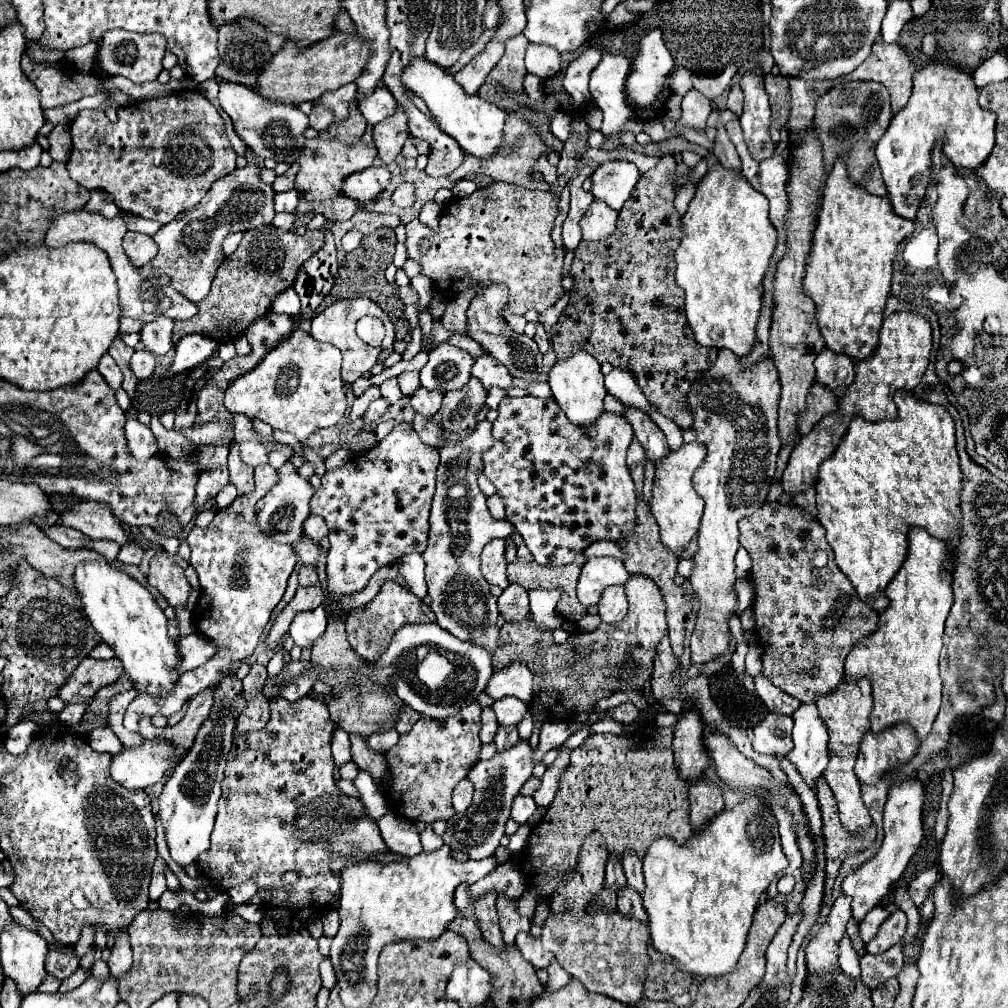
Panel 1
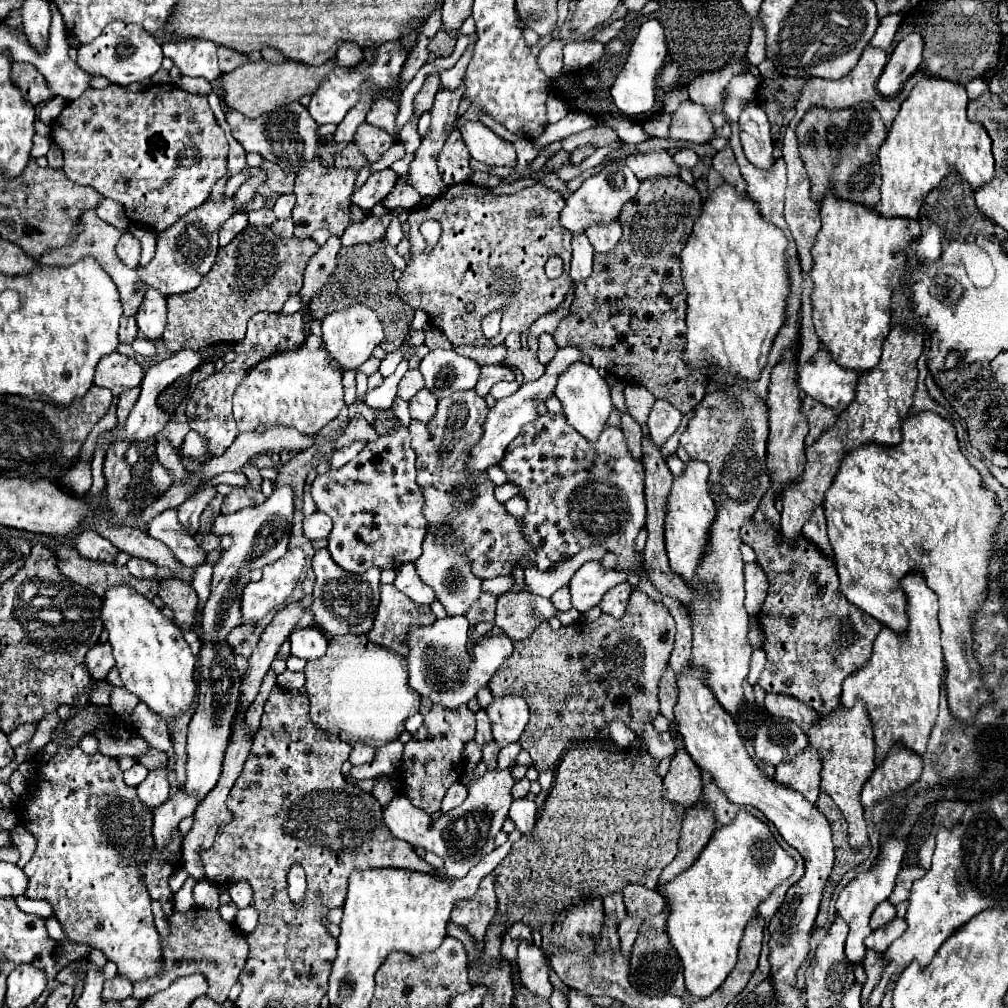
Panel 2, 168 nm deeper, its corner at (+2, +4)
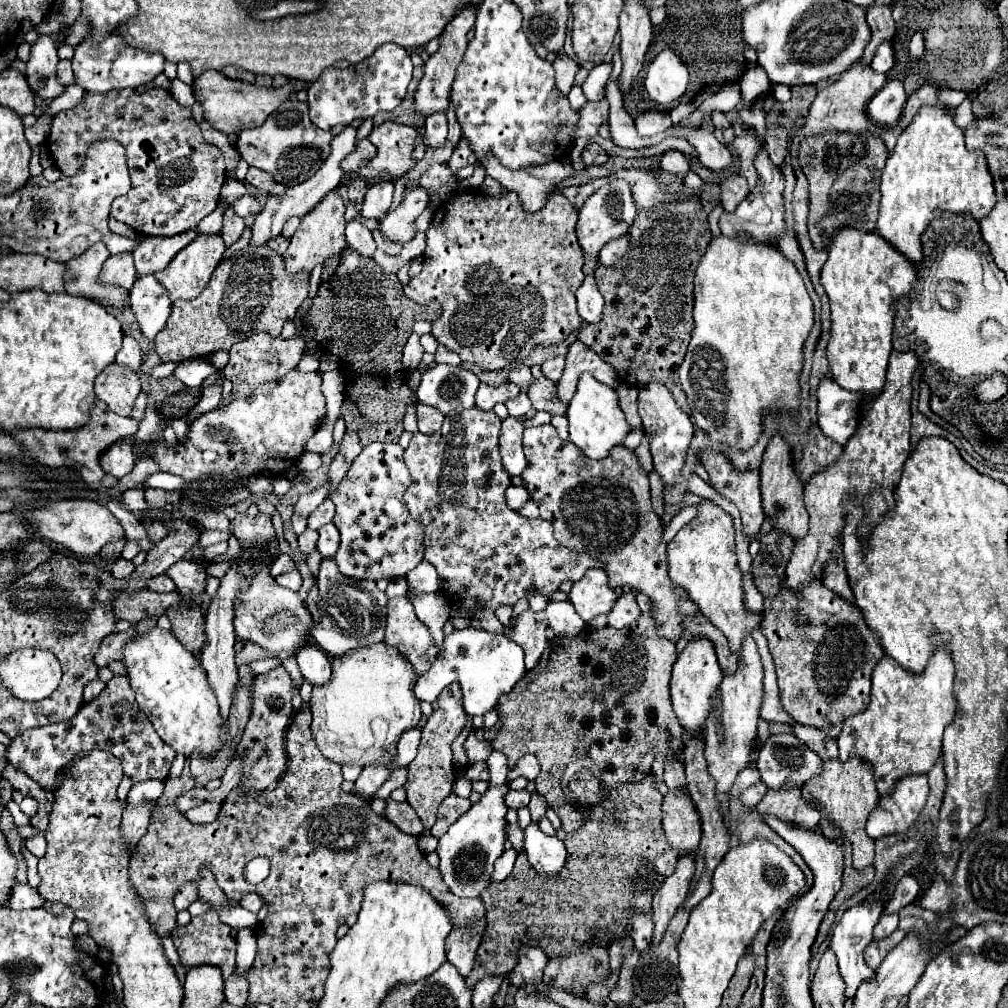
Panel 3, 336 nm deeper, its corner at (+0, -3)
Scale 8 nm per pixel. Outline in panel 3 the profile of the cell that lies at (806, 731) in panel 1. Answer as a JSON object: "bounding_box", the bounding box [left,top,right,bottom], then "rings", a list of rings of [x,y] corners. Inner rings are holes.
{"bounding_box":[754,787,822,829],"rings":[[[782,787],[778,791],[768,789],[762,801],[754,807],[754,811],[776,815],[788,823],[802,825],[808,829],[816,829],[822,817],[816,807],[804,801],[800,787]]]}

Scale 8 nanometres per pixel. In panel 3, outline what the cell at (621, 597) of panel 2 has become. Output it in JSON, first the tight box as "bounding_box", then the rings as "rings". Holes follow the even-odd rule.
{"bounding_box":[608,591,640,629],"rings":[[[628,591],[628,593],[622,593],[618,597],[616,605],[608,613],[608,625],[610,627],[616,627],[616,629],[624,629],[632,621],[636,621],[638,617],[640,617],[640,609],[638,609],[636,597],[634,597],[632,591]]]}

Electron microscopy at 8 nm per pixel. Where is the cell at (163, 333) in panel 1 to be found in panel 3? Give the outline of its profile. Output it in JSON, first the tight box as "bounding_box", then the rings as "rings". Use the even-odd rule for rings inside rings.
{"bounding_box":[130,275,170,341],"rings":[[[140,275],[130,289],[130,307],[142,329],[142,335],[150,341],[166,327],[170,315],[170,297],[154,279],[154,275]]]}

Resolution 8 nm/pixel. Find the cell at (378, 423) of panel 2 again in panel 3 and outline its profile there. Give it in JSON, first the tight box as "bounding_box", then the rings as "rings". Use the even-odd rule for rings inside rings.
{"bounding_box":[308,251,440,445],"rings":[[[348,251],[342,257],[342,263],[336,271],[336,275],[326,283],[320,285],[308,317],[308,327],[314,331],[314,339],[320,343],[322,351],[328,355],[338,357],[340,371],[348,373],[344,375],[346,387],[346,399],[342,405],[342,415],[346,419],[346,429],[356,431],[360,435],[360,443],[368,445],[372,441],[388,441],[398,443],[402,429],[402,417],[406,413],[406,405],[410,403],[410,391],[406,387],[408,375],[400,369],[402,359],[402,347],[406,345],[412,325],[418,319],[434,321],[440,317],[440,307],[428,305],[420,307],[408,299],[404,299],[402,283],[394,273],[386,273],[374,259],[362,257],[358,251]]]}

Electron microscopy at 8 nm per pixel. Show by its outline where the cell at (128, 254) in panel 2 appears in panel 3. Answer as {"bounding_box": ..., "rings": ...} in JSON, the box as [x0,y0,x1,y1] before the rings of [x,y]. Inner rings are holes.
{"bounding_box":[100,253,136,289],"rings":[[[130,253],[110,255],[100,271],[100,283],[114,283],[124,289],[130,289],[136,281],[136,267]]]}

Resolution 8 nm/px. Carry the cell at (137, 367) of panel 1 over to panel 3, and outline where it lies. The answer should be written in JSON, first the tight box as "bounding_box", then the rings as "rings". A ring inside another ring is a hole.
{"bounding_box":[96,363,142,417],"rings":[[[110,363],[98,377],[96,377],[96,397],[104,401],[114,413],[128,417],[134,401],[142,389],[140,377],[130,371],[128,367],[122,367],[120,363]]]}

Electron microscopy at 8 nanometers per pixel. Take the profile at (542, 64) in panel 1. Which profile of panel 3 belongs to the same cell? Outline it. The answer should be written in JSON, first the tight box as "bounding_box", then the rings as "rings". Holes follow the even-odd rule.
{"bounding_box":[552,53,578,95],"rings":[[[560,53],[560,55],[556,55],[552,67],[556,71],[556,87],[560,87],[560,91],[566,95],[570,91],[570,87],[574,85],[574,75],[578,71],[578,63],[574,59],[570,59],[568,55]]]}

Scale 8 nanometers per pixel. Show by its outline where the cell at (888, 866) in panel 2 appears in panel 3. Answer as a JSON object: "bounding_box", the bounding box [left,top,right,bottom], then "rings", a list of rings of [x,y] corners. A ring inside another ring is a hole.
{"bounding_box":[830,901,884,997],"rings":[[[860,901],[854,907],[850,907],[848,911],[842,913],[842,917],[840,917],[840,921],[834,929],[830,947],[836,951],[836,957],[838,957],[840,975],[844,977],[844,983],[846,983],[846,997],[854,997],[860,983],[874,977],[874,971],[866,965],[862,953],[864,953],[866,945],[872,941],[872,929],[878,923],[882,913],[884,913],[884,903],[882,901]]]}

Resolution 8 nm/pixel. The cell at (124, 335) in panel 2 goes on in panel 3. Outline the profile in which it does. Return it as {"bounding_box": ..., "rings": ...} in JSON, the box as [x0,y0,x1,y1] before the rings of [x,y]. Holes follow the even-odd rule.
{"bounding_box":[116,335,142,371],"rings":[[[124,335],[124,345],[118,351],[118,355],[116,355],[116,363],[122,363],[122,365],[126,365],[132,371],[140,369],[142,357],[140,357],[140,347],[138,347],[138,343],[136,343],[134,337]]]}

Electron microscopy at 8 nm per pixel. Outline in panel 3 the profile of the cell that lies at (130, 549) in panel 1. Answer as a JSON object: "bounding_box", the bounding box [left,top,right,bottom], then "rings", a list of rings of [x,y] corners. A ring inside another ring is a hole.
{"bounding_box":[146,575,176,593],"rings":[[[156,575],[154,579],[148,579],[146,587],[152,589],[152,591],[158,591],[158,593],[168,593],[168,591],[176,589],[174,583],[172,583],[172,579],[168,575]]]}

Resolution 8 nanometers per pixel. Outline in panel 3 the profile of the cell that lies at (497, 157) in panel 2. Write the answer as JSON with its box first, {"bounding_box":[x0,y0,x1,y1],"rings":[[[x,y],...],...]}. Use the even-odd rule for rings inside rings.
{"bounding_box":[482,155,574,211],"rings":[[[486,155],[482,167],[508,191],[516,191],[526,211],[538,211],[546,203],[546,195],[556,191],[556,185],[574,173],[572,165],[550,161],[546,165],[532,165],[524,169],[504,167],[496,155]]]}

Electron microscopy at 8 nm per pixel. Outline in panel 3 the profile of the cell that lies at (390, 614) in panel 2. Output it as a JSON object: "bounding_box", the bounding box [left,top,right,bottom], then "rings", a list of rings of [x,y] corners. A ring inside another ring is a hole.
{"bounding_box":[386,597,436,675],"rings":[[[406,597],[388,599],[388,617],[386,617],[386,637],[388,647],[398,649],[422,675],[428,669],[428,663],[436,657],[436,643],[430,635],[430,629],[416,619],[412,603]]]}

